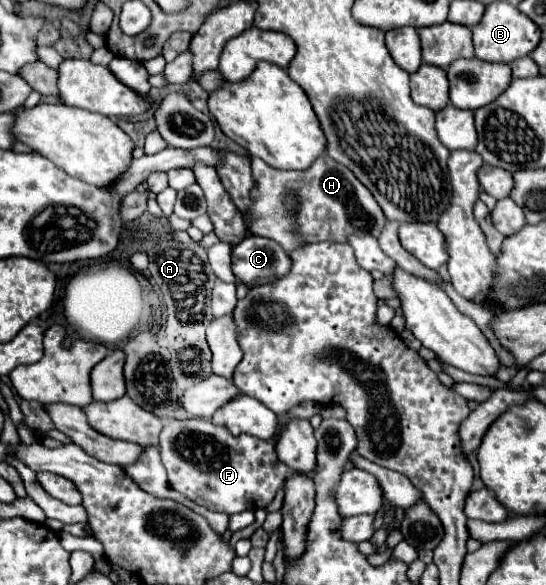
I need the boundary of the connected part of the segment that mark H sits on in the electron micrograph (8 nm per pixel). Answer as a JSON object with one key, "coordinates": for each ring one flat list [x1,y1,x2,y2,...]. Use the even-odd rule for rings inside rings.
{"coordinates":[[329,155,317,159,305,171,279,171,267,165,263,159,251,159,255,189,251,191,253,205,249,213,249,231,261,237,269,237,277,241,287,253,297,249,303,243,319,243,319,241,335,241,347,243,349,235,373,235,379,237,383,223,387,223,379,203,373,195,363,187,363,183,341,163,335,163],[295,177,303,179,295,185],[287,189,295,189,299,195,299,213,297,217,287,217,283,207,283,195]]}

